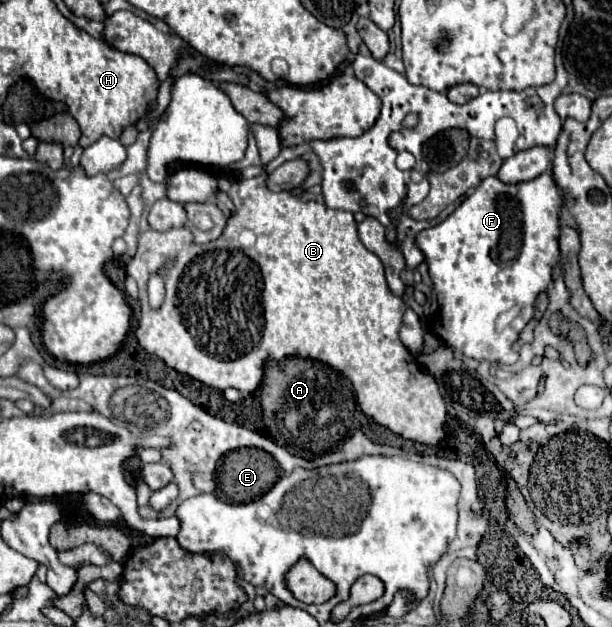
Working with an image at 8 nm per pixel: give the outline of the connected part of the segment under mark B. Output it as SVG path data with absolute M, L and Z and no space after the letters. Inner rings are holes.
M262 172L258 178L252 180L240 180L240 182L231 181L225 178L219 179L219 189L234 202L236 212L228 219L226 230L222 232L222 236L214 242L206 242L206 244L196 244L192 232L186 226L180 228L170 228L166 232L158 232L158 230L148 230L142 232L140 240L138 240L138 250L134 254L134 258L130 260L130 264L126 264L128 274L138 282L140 288L140 304L142 304L142 316L140 316L140 324L136 328L136 340L138 344L148 352L154 354L158 358L162 358L170 368L188 374L200 382L204 382L210 388L216 388L220 392L224 392L226 388L236 388L242 394L254 394L260 380L262 380L262 368L266 360L284 360L290 356L302 356L302 358L312 358L318 362L324 362L328 366L332 366L334 370L342 372L350 384L352 390L356 394L356 402L358 408L376 424L382 424L386 428L390 428L394 434L400 434L402 438L414 440L414 442L422 442L422 444L438 444L444 438L444 422L448 418L446 414L446 406L444 400L438 392L436 380L430 374L424 374L418 366L416 360L412 360L410 352L406 350L406 346L400 342L398 338L398 330L400 330L400 318L404 316L406 304L400 296L394 296L388 290L388 284L384 280L384 266L380 262L380 258L376 254L372 254L370 250L364 248L364 244L358 238L358 230L356 230L356 220L352 216L352 212L346 210L332 210L324 204L318 202L302 202L298 196L292 196L290 192L272 192L266 186L262 186L266 172ZM156 272L162 272L164 278L164 286L166 286L166 300L164 304L154 310L148 304L148 294L146 294L146 284L148 278Z

